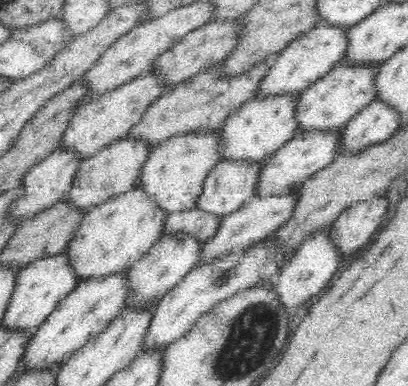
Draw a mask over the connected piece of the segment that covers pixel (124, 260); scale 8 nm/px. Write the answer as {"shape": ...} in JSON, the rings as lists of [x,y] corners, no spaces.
{"shape":[[[136,188],[89,208],[64,251],[67,264],[78,283],[129,270],[160,239],[166,215],[165,211],[155,207],[148,195]]]}

